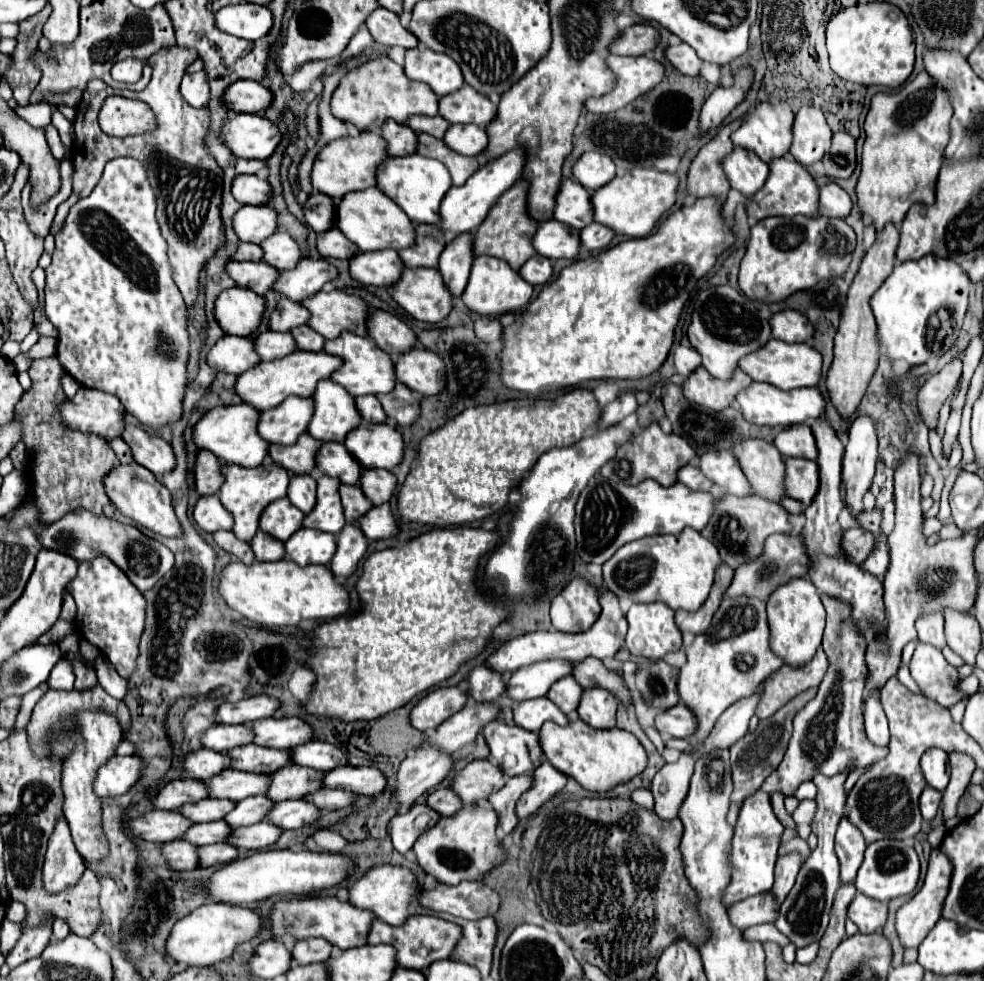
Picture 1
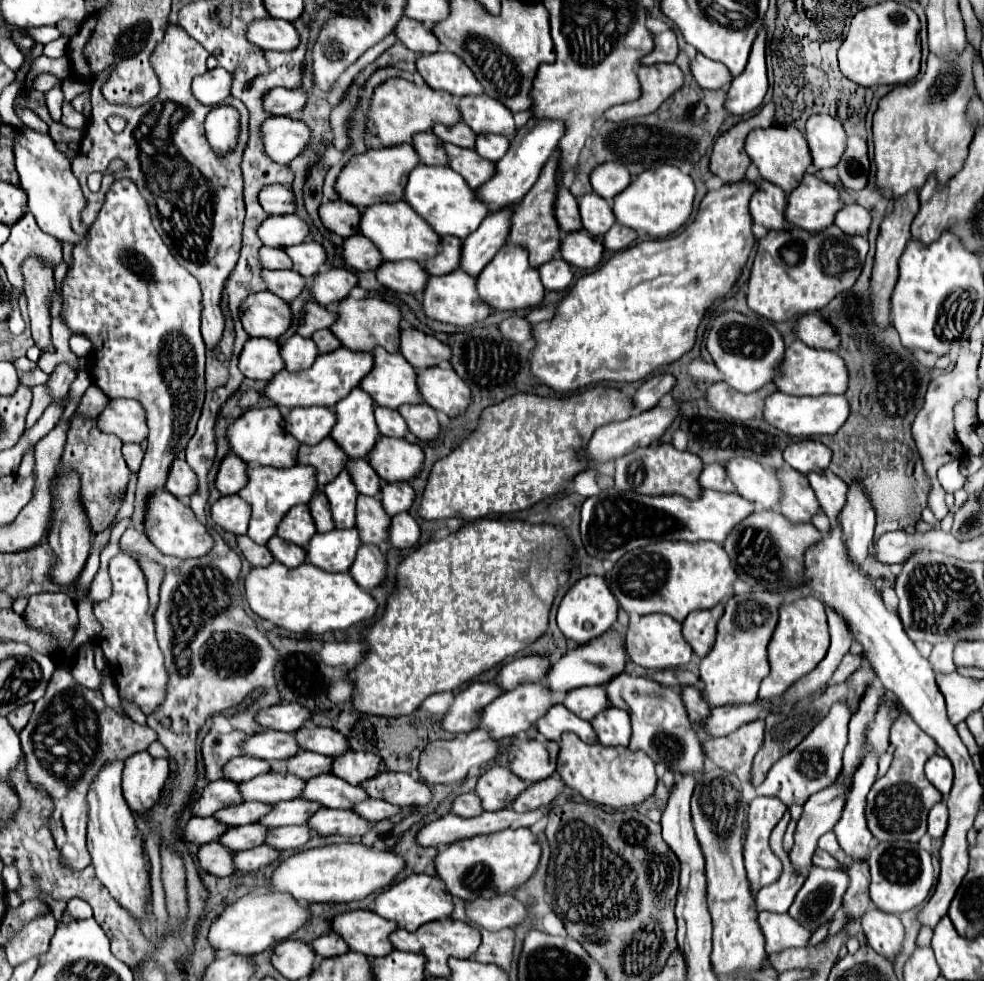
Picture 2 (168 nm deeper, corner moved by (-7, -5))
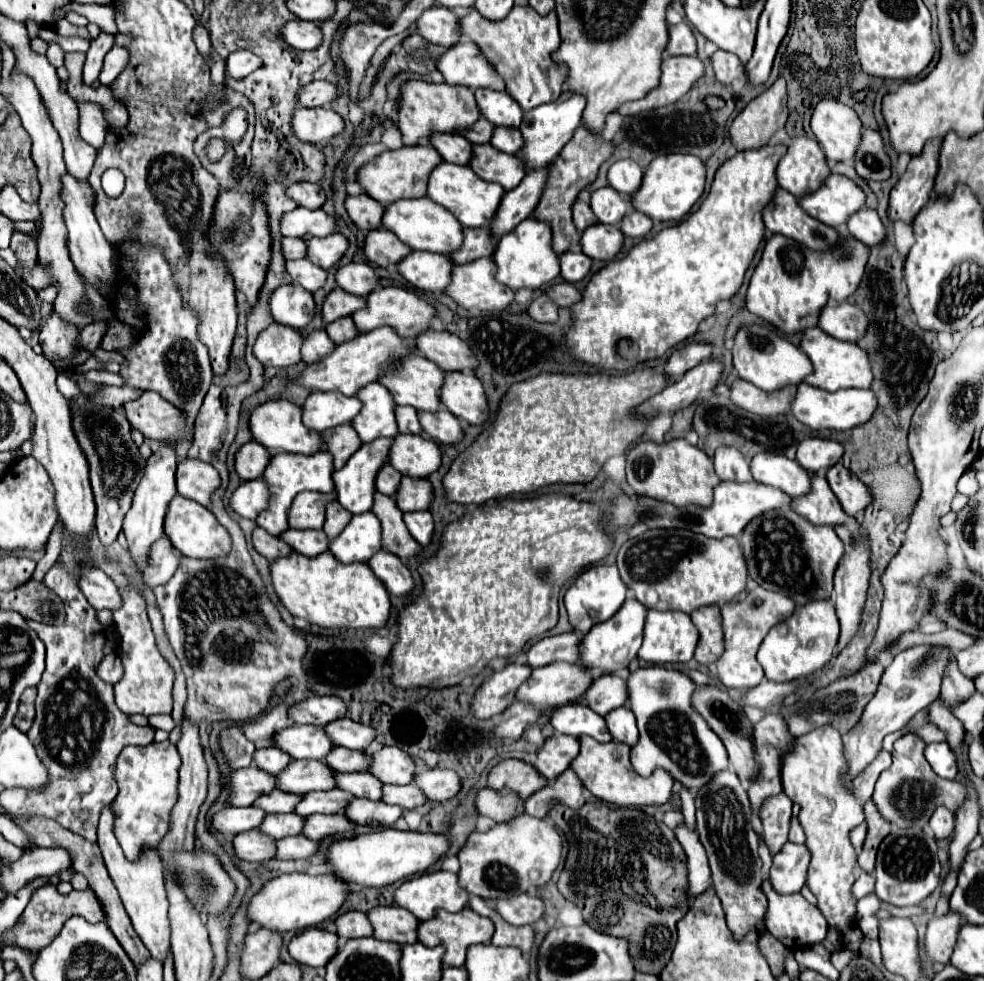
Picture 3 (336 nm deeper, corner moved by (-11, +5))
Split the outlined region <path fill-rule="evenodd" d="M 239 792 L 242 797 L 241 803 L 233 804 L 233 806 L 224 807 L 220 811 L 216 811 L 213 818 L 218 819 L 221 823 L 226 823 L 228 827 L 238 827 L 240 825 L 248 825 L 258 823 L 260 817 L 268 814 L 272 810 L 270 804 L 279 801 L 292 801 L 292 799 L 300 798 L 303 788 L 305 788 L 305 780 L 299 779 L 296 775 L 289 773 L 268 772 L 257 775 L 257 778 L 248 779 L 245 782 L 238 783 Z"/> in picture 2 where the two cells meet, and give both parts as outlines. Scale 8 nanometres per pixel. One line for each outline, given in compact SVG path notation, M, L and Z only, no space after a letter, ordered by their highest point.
M268 772L238 783L242 802L273 804L300 798L305 780L289 773Z
M257 801L241 802L216 811L213 818L218 819L221 823L226 823L228 827L238 827L258 823L260 817L268 814L269 810L272 810L270 804Z

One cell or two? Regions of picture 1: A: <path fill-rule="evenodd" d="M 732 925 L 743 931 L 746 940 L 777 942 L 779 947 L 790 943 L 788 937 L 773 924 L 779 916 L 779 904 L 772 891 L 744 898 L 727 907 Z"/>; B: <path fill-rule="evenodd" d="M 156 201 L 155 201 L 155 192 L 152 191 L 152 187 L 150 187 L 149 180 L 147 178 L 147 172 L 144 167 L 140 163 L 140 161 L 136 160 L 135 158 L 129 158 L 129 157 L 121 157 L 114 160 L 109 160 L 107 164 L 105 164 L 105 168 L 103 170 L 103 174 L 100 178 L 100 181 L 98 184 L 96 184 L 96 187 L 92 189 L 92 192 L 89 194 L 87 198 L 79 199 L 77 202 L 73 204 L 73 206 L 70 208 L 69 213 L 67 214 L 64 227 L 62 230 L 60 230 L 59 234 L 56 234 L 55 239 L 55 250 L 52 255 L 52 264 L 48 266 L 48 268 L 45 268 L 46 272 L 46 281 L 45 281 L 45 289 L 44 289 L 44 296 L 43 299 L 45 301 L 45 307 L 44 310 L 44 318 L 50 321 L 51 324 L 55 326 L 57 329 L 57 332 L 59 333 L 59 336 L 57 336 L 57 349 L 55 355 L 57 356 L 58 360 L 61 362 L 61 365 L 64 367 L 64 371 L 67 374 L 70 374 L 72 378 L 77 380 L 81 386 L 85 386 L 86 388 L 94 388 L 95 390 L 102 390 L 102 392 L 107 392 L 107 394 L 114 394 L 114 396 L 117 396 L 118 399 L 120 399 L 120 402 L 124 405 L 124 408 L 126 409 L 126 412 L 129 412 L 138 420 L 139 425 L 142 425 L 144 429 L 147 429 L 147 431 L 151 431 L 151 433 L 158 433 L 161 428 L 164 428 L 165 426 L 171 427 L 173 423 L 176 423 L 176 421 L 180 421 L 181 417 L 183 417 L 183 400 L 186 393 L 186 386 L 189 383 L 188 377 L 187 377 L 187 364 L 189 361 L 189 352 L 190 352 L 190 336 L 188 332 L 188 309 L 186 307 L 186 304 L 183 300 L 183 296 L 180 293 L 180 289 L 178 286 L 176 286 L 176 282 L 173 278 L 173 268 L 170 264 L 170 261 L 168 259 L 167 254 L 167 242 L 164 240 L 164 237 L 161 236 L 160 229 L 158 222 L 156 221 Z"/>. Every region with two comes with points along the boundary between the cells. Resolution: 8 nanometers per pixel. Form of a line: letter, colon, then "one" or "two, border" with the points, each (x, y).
A: two, border (772, 923), (765, 922), (750, 925), (743, 931)
B: one

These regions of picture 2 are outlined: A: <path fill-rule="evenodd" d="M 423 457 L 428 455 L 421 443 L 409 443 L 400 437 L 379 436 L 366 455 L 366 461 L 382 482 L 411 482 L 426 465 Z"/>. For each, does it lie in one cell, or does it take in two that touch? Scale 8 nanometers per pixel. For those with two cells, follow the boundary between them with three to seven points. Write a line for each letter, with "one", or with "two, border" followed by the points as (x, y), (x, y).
A: one

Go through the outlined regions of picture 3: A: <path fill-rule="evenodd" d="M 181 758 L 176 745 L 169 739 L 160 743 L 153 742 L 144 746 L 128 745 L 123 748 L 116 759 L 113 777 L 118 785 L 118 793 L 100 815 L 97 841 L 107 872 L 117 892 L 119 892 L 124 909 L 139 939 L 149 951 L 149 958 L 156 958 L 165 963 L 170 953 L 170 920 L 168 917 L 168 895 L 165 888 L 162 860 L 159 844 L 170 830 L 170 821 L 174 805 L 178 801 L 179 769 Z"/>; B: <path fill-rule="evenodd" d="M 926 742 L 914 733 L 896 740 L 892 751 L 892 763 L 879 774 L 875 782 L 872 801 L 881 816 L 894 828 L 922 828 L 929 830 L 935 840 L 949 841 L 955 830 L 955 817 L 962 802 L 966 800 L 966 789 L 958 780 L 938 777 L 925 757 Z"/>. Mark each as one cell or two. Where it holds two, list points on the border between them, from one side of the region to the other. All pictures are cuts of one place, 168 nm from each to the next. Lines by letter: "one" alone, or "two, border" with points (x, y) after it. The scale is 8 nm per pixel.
A: two, border (110, 804), (114, 818), (114, 837), (124, 856), (136, 861), (146, 849), (158, 852)
B: two, border (954, 813), (940, 805), (932, 813), (926, 824), (927, 826)

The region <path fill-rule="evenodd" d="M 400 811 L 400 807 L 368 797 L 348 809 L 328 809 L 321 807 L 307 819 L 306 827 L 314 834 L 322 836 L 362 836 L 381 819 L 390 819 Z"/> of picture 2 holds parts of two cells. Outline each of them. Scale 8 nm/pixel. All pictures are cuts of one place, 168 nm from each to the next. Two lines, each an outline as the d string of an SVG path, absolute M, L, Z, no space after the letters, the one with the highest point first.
M368 797L364 801L352 805L350 811L369 822L375 823L381 819L390 819L391 816L400 811L400 807L382 801L382 799Z
M321 807L307 819L306 827L314 834L322 836L362 836L372 828L373 823L359 817L348 809L328 809Z

